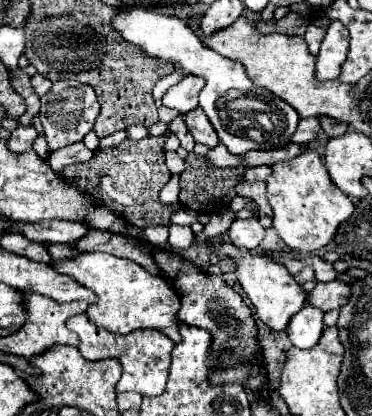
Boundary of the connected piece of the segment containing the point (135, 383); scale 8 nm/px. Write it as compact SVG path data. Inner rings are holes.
M76 314L68 320L68 328L80 336L80 354L86 360L104 360L104 358L116 358L120 360L124 374L120 382L116 384L116 392L138 392L142 396L160 396L164 392L166 380L168 380L168 368L170 368L170 352L174 348L172 340L164 336L158 330L136 330L132 334L114 334L102 326L96 326L90 322L88 314Z

